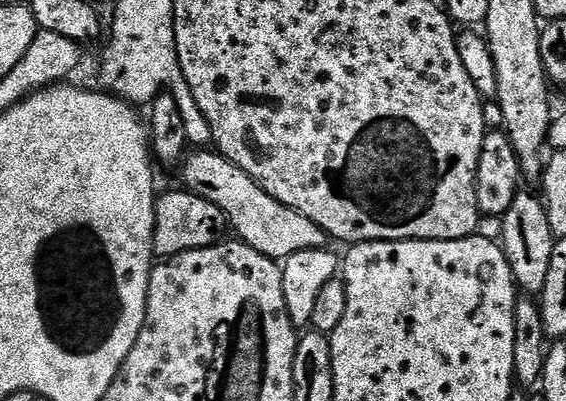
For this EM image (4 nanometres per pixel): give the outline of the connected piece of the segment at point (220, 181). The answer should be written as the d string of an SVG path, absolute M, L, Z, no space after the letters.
M199 149L188 154L181 164L181 170L182 186L194 195L204 195L209 201L213 201L213 205L217 205L217 209L225 213L233 231L239 234L236 236L253 249L257 249L257 253L282 261L305 249L321 249L328 246L329 236L320 227L313 225L309 217L269 197L269 193L265 193L265 189L261 189L261 185L257 185L257 181L249 177L249 173L245 173L214 150Z

